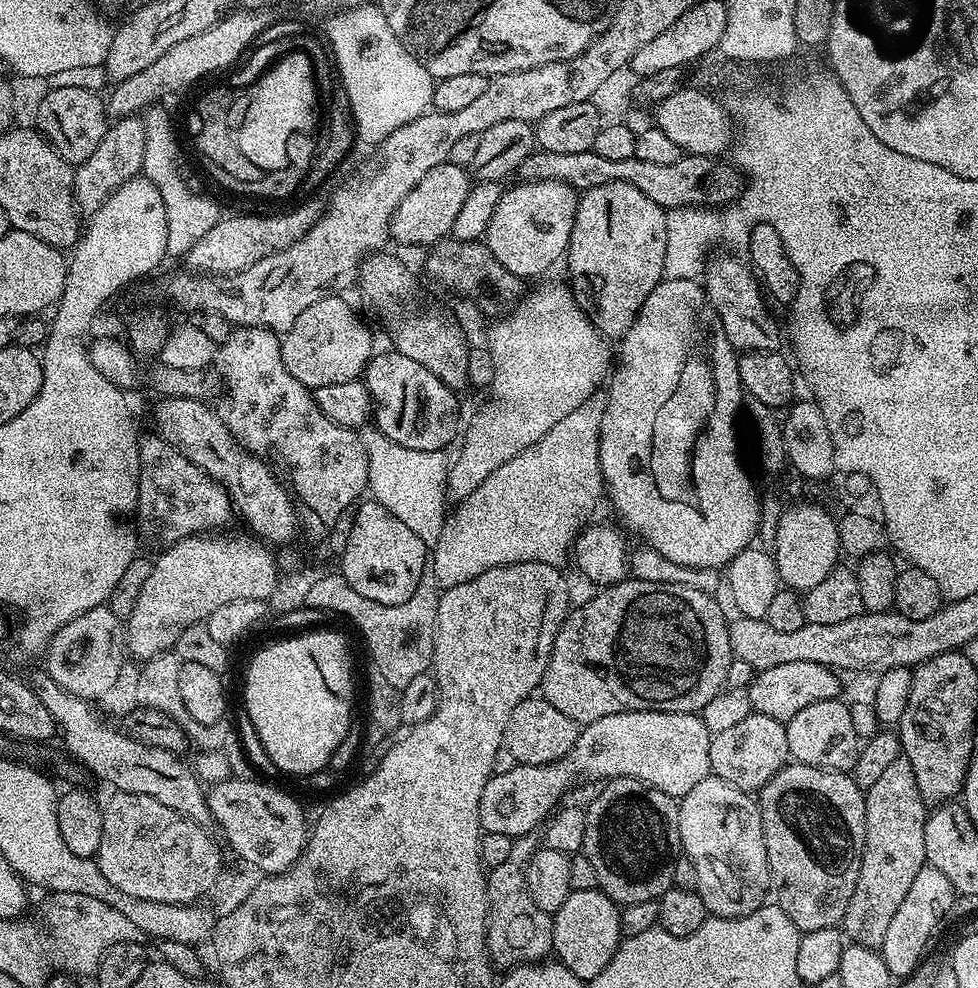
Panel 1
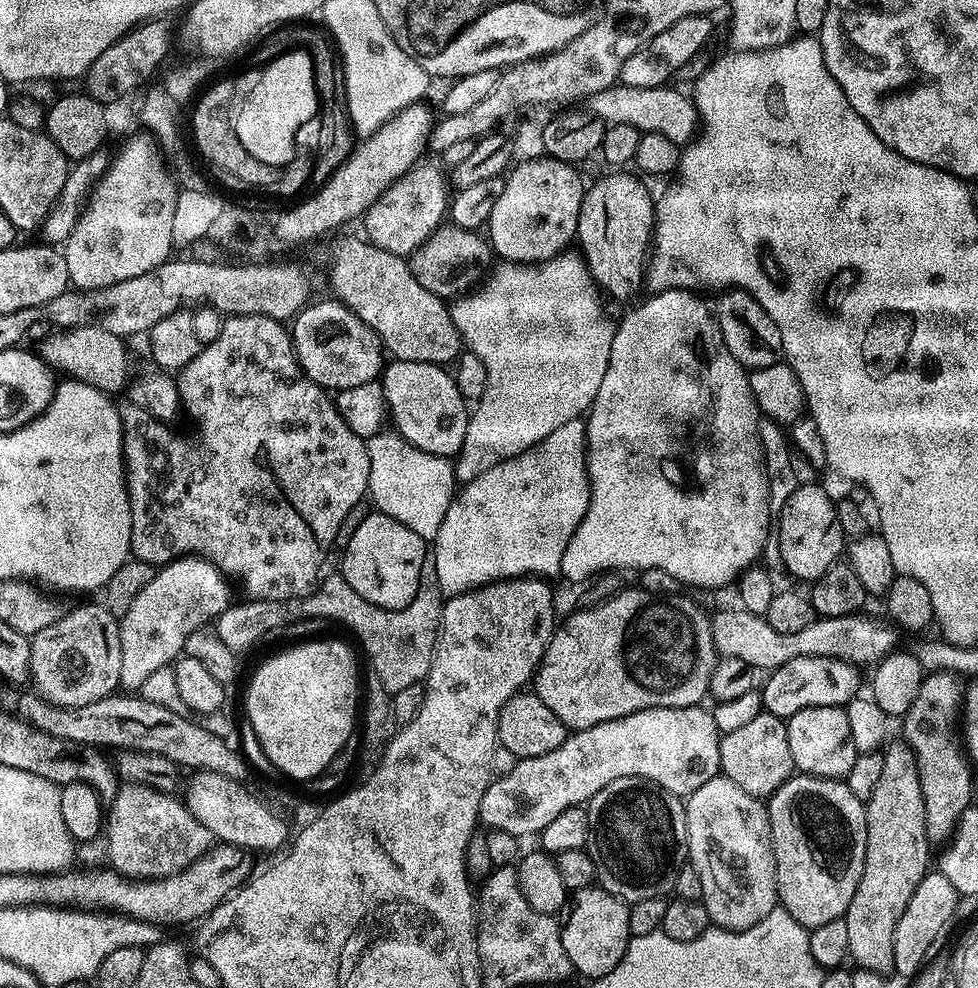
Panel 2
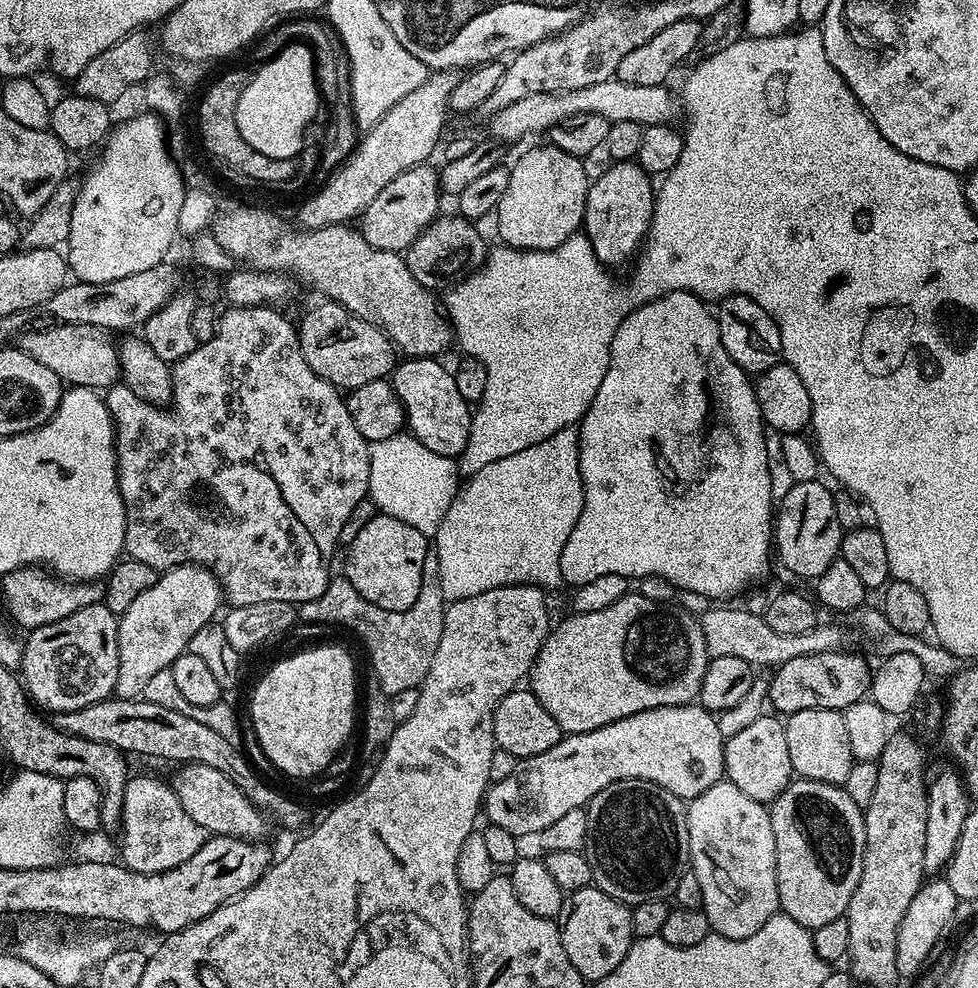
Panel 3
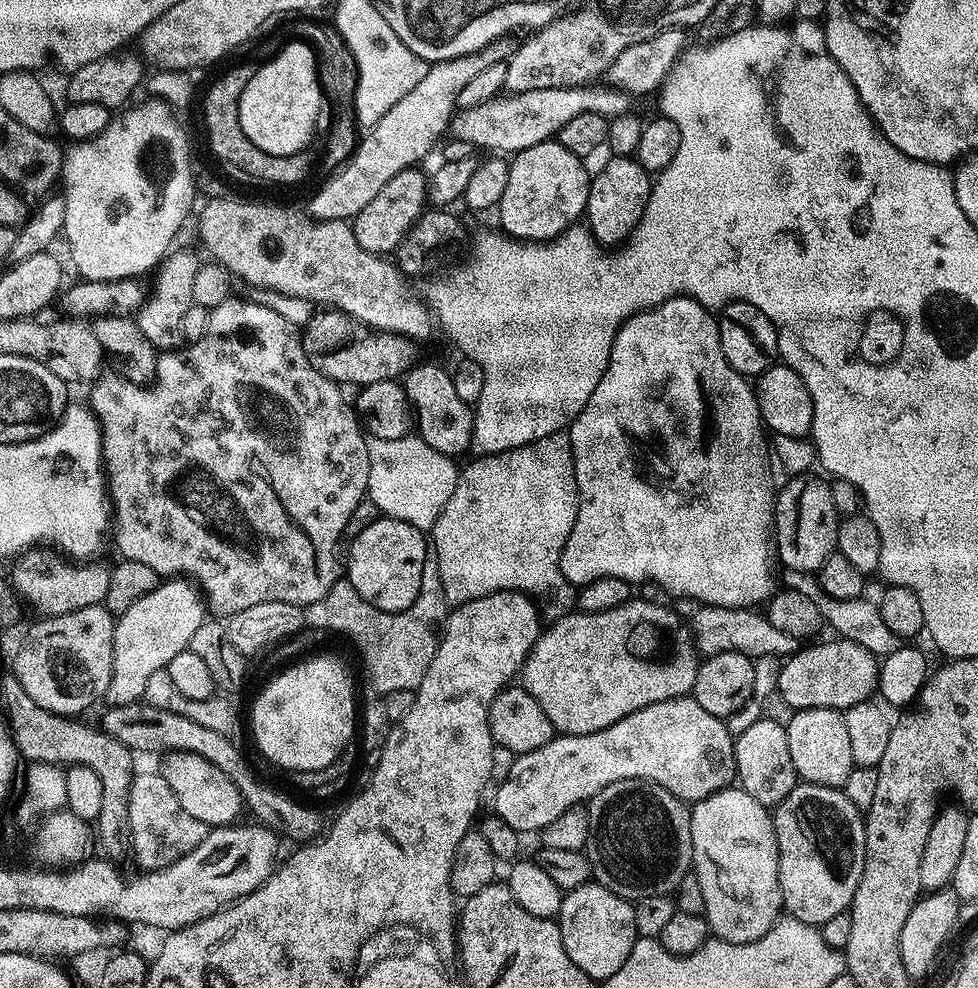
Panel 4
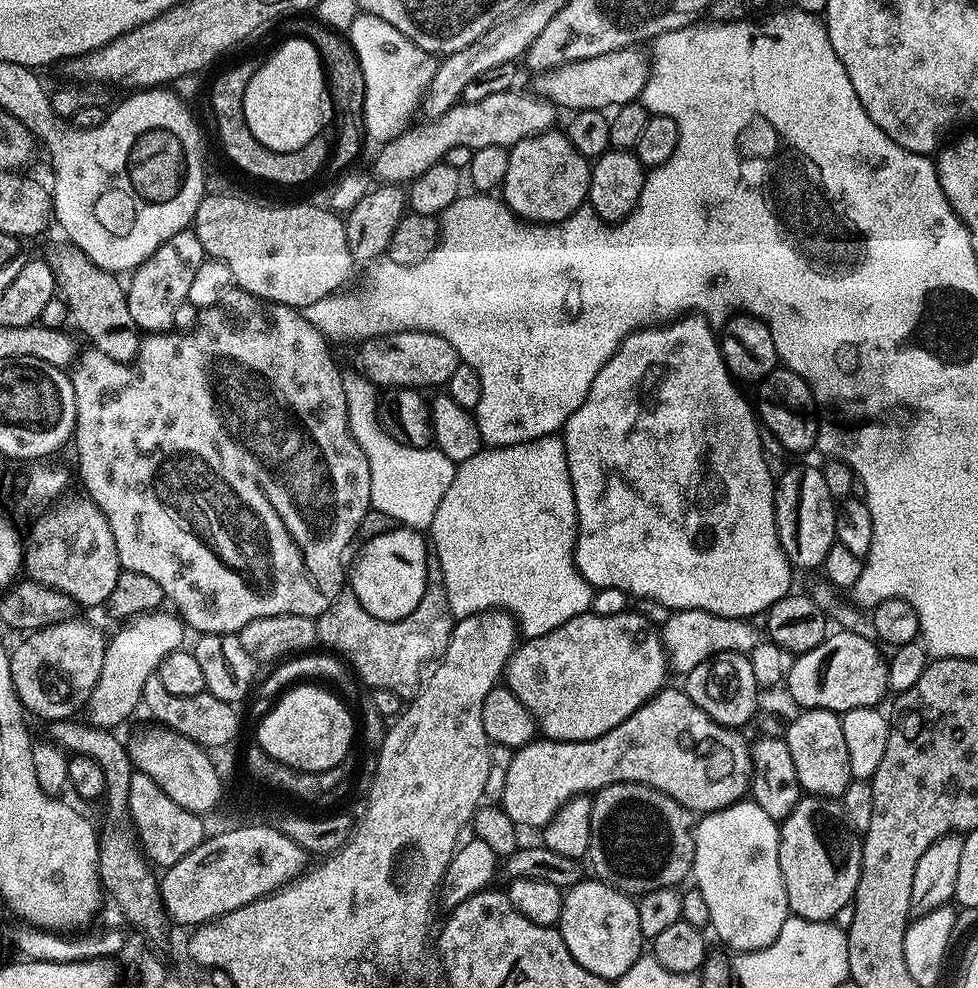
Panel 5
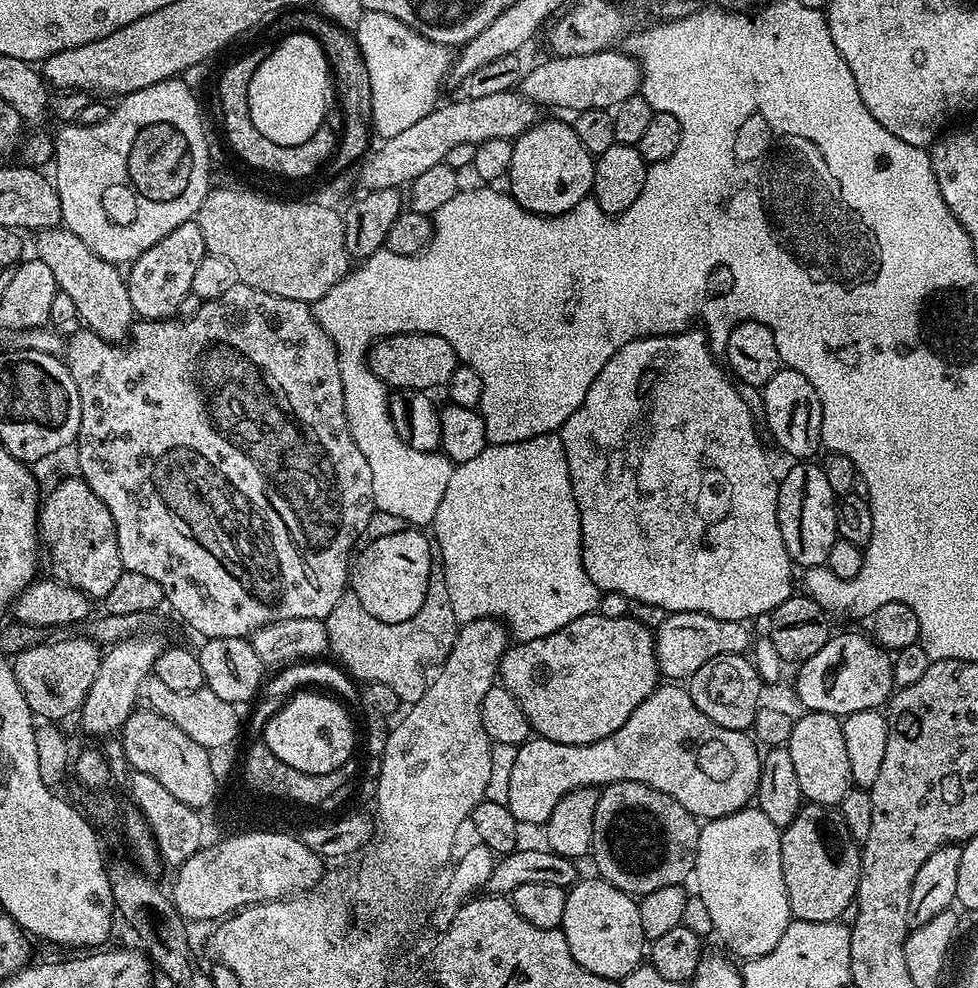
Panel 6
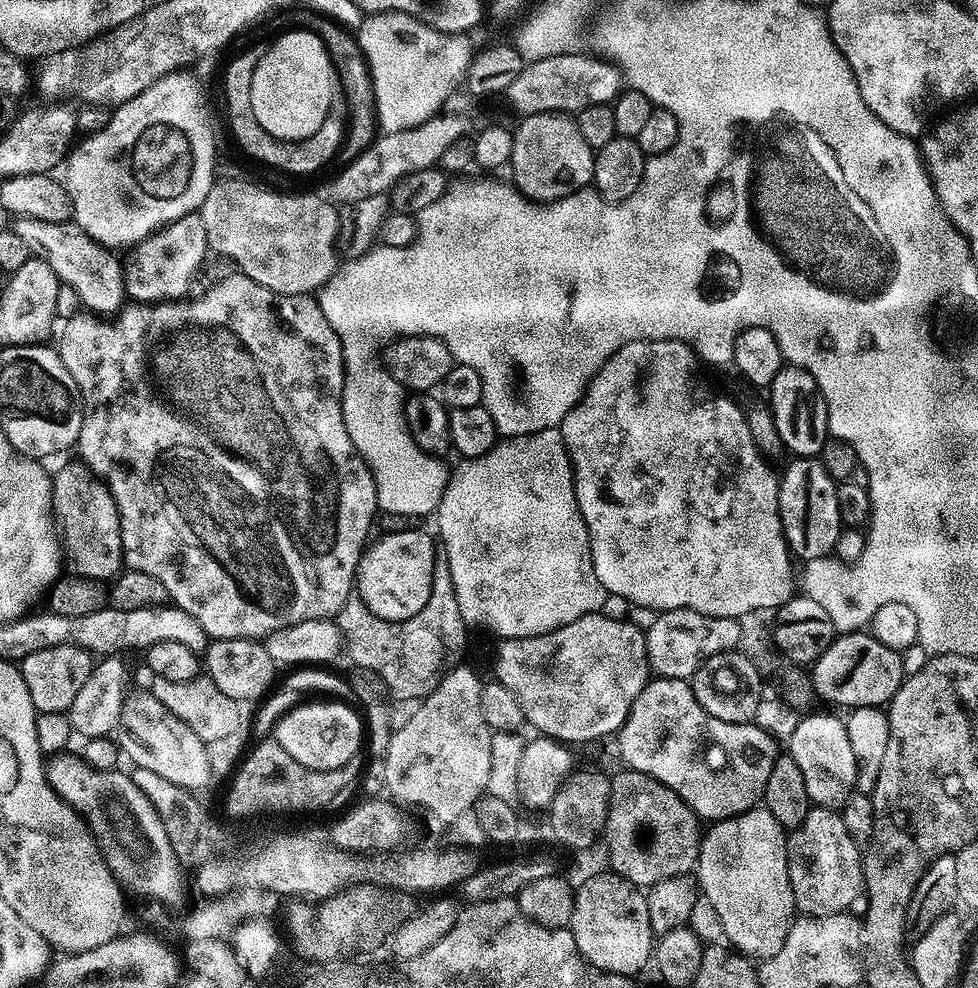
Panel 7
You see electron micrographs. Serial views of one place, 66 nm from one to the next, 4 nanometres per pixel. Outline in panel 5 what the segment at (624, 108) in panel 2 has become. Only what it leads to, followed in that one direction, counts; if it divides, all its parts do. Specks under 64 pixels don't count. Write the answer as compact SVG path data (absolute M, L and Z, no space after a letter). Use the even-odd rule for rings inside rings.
M509 90L502 94L490 94L490 98L482 98L482 102L458 103L450 110L446 110L446 114L424 122L428 124L412 129L409 127L407 130L401 131L399 135L383 145L384 153L380 156L381 177L379 179L385 184L401 185L403 182L416 180L426 170L430 170L430 166L441 163L446 150L454 150L454 146L466 146L473 150L482 146L502 146L503 148L508 148L513 144L517 144L520 140L536 136L540 132L549 131L555 125L552 123L555 122L556 114L558 114L556 104L539 94L531 96L528 92L516 91Z

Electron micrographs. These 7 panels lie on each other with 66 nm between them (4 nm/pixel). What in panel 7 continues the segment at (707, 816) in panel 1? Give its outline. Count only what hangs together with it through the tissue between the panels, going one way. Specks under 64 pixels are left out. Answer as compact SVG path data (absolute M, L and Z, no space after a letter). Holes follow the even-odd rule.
M757 806L740 816L732 816L729 820L718 820L712 828L703 833L700 842L700 858L694 869L698 877L698 888L703 899L718 910L718 918L722 918L723 939L741 956L753 961L771 961L772 957L782 950L786 942L786 934L790 934L792 922L797 915L794 894L790 890L788 877L788 836L786 829L770 814L768 809Z

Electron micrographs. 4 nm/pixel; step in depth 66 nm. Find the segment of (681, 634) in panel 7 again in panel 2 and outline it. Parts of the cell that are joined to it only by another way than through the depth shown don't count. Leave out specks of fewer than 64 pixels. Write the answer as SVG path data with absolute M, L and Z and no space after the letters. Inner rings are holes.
M745 610L737 611L715 613L712 616L716 651L721 657L742 658L742 662L757 670L774 669L790 662L790 658L799 656L834 658L846 664L875 666L898 648L897 629L891 623L888 625L880 620L871 620L865 614L829 620L818 618L813 624L806 626L806 630L798 630L798 634L778 634L778 630L774 630L774 626L770 626L763 615Z

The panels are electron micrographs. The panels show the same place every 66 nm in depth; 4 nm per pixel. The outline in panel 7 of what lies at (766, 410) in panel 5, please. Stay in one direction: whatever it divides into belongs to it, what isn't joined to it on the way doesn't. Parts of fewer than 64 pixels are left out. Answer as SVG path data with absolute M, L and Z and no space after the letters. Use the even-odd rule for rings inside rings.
M785 366L774 374L772 387L767 389L774 426L778 426L778 434L782 438L785 449L796 458L819 457L824 441L829 439L828 407L824 395L818 390L814 378L806 374L806 370Z

